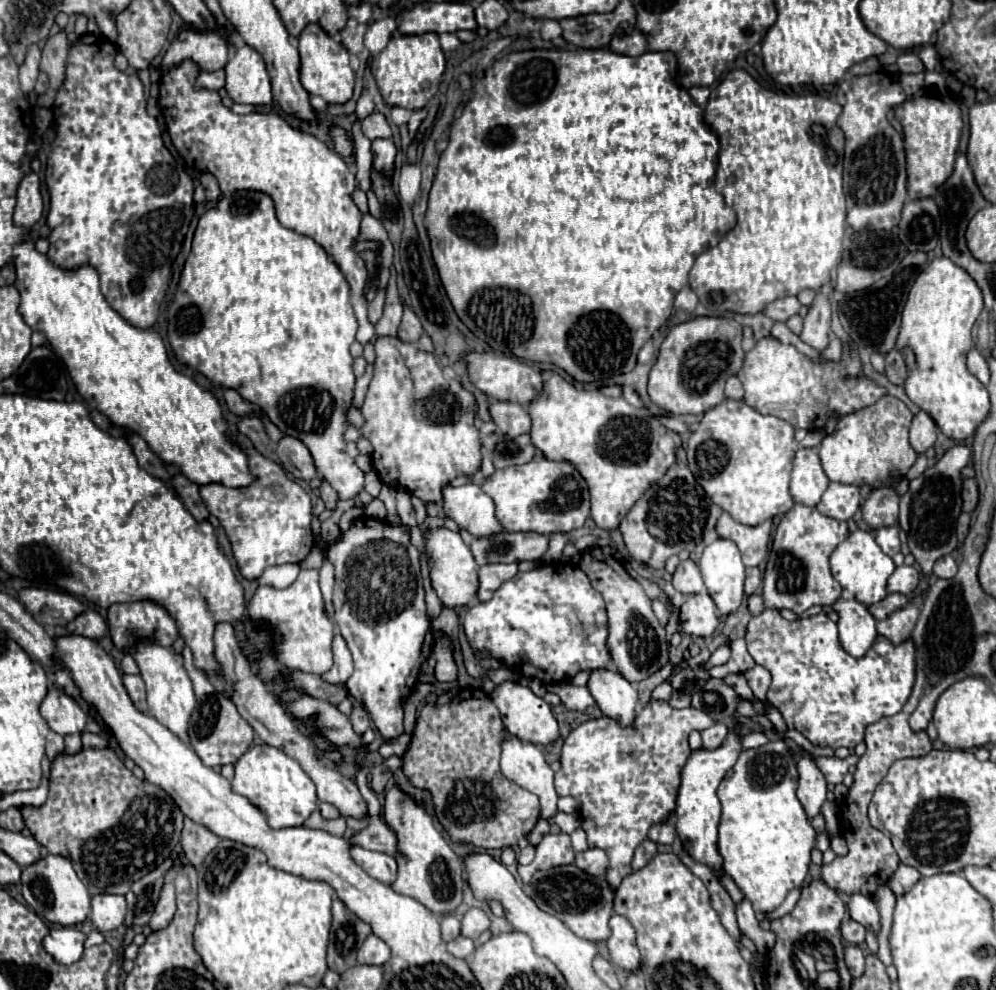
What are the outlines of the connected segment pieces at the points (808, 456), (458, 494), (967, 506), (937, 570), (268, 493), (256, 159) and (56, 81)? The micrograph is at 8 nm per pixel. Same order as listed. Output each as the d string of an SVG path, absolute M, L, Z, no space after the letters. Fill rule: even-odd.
M799 448L789 482L789 494L793 500L805 506L815 506L827 486L829 478L823 472L817 448Z
M467 482L463 486L443 488L443 510L475 538L487 538L503 532L495 516L495 502L481 490L479 484Z
M965 478L963 480L961 498L963 498L963 512L973 512L975 506L977 506L977 500L979 500L979 492L977 492L975 478Z
M947 554L947 556L939 558L939 562L935 562L933 576L937 576L937 578L953 578L955 576L955 570L957 570L955 558L951 554Z
M253 448L247 450L251 474L255 474L255 482L249 488L225 488L221 484L207 484L201 486L201 498L207 506L207 510L219 518L221 526L227 532L227 538L233 548L233 556L237 560L237 566L241 574L247 580L255 580L263 574L267 566L275 564L287 564L287 562L301 562L313 548L313 532L311 532L311 496L293 480L287 478L285 470L271 458L261 456Z
M187 60L163 74L159 84L159 108L179 156L187 164L195 166L195 170L215 174L221 192L259 188L269 194L275 202L277 220L285 228L309 236L323 246L351 286L351 306L359 322L357 340L363 344L369 342L369 338L375 336L375 330L367 318L363 292L369 272L355 250L363 218L351 198L357 190L355 172L337 152L329 150L315 136L291 128L277 114L233 114L221 104L221 96L217 92L195 90L193 82L197 74L199 68Z
M59 32L51 36L43 48L43 56L39 62L39 70L45 72L51 80L51 88L59 88L65 78L65 66L67 66L67 54L69 54L69 44L65 32Z

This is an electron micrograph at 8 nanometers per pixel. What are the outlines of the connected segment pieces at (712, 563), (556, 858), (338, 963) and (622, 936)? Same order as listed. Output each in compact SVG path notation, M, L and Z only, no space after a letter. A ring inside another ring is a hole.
M717 538L711 542L703 550L699 570L709 594L715 598L715 604L723 616L735 612L743 604L745 566L733 540Z
M547 834L543 836L543 840L537 846L537 856L529 866L519 866L519 874L521 880L527 884L527 880L531 880L531 876L537 870L547 870L547 868L555 868L555 866L565 866L571 864L575 858L575 852L571 848L571 840L567 834Z
M333 900L333 926L327 948L329 970L343 974L345 970L353 968L357 964L357 948L369 934L369 924L365 924L351 910L347 910L347 906L341 900Z
M623 916L611 918L611 936L607 940L609 956L615 966L619 966L625 972L637 972L639 970L639 950L635 944L635 930Z

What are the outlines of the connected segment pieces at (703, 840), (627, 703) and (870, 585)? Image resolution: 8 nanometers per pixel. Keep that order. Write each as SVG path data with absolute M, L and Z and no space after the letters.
M729 734L719 750L693 752L683 768L681 788L679 788L679 796L677 796L677 808L675 808L677 836L679 836L685 852L695 862L709 866L715 872L715 876L723 874L723 858L717 848L717 826L719 826L719 818L721 818L721 804L719 804L719 798L715 792L717 792L719 782L733 768L739 752L741 752L739 734Z
M593 670L589 684L587 684L589 692L593 694L593 698L597 700L601 712L607 718L613 718L615 722L619 722L621 726L631 726L637 714L637 706L639 706L639 698L637 698L637 690L619 674L619 672L611 672L611 670Z
M855 530L847 536L845 542L841 542L835 552L831 554L831 572L833 578L845 588L849 590L859 602L871 606L881 602L887 596L887 578L893 574L895 564L891 560L891 556L887 556L879 544L875 542L871 532L865 530Z

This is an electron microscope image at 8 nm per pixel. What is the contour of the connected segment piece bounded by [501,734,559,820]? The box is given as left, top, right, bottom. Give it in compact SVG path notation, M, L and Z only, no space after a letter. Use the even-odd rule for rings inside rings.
M507 734L501 754L501 772L507 780L539 796L543 820L549 820L557 814L559 796L553 786L555 772L547 764L543 750L539 746L531 742L521 742L519 738Z

